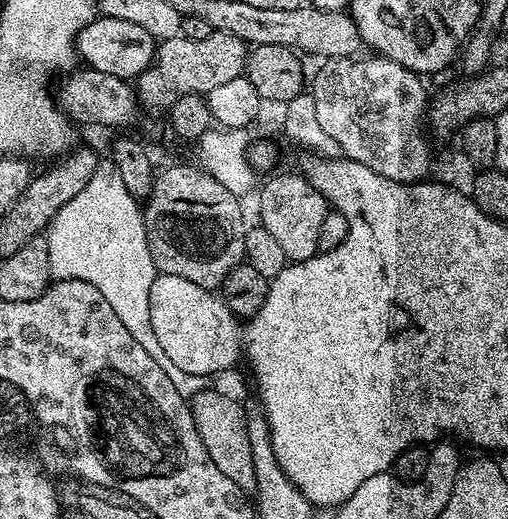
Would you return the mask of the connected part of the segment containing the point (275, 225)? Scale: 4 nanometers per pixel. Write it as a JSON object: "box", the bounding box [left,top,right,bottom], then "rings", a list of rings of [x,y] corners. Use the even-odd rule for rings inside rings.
{"box":[259,172,329,262],"rings":[[[302,172],[279,173],[271,177],[263,185],[259,193],[259,217],[263,228],[274,236],[274,239],[285,251],[288,262],[307,261],[319,252],[319,236],[321,235],[321,223],[325,223],[325,215],[329,211],[327,200],[311,186]]]}

